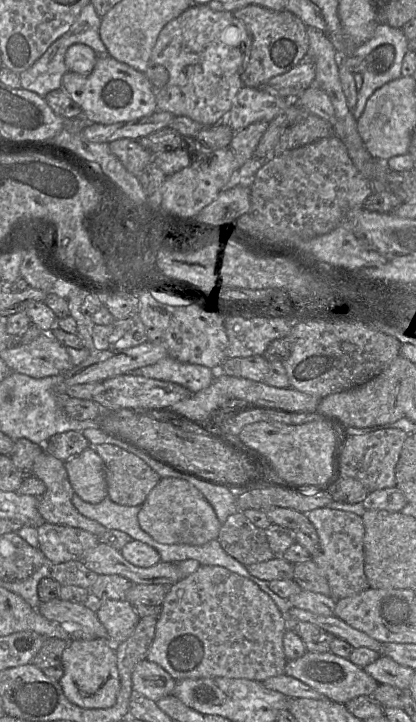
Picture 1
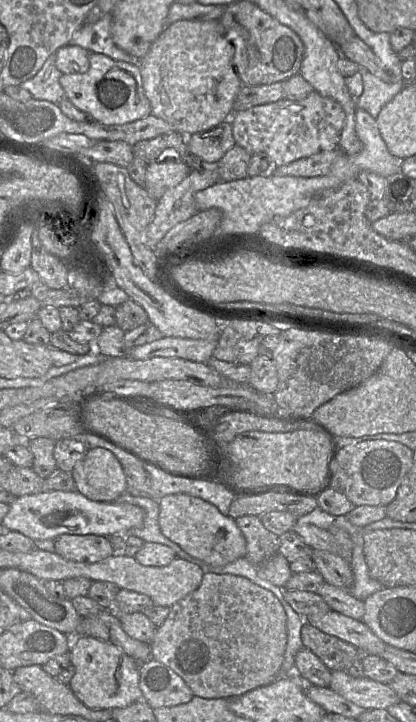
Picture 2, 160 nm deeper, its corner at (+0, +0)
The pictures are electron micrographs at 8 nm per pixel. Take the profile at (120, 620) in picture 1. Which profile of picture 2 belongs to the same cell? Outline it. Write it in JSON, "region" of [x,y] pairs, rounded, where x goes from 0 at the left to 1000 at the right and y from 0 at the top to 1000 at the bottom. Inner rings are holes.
{"region":[[[495,792],[481,812],[409,841],[394,863],[375,870],[344,848],[296,850],[286,860],[320,885],[363,893],[365,911],[418,928],[486,967],[546,967],[644,949],[675,936],[690,892],[690,853],[666,827],[591,799]]]}

